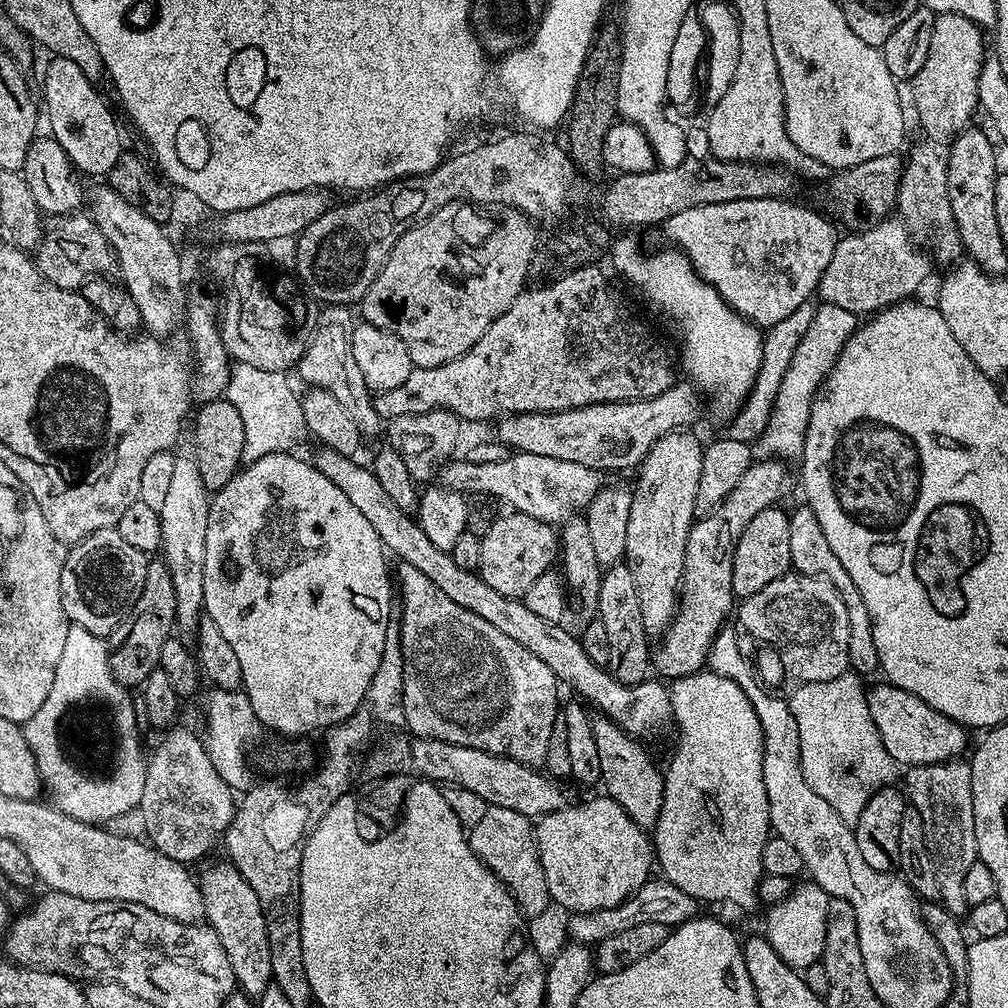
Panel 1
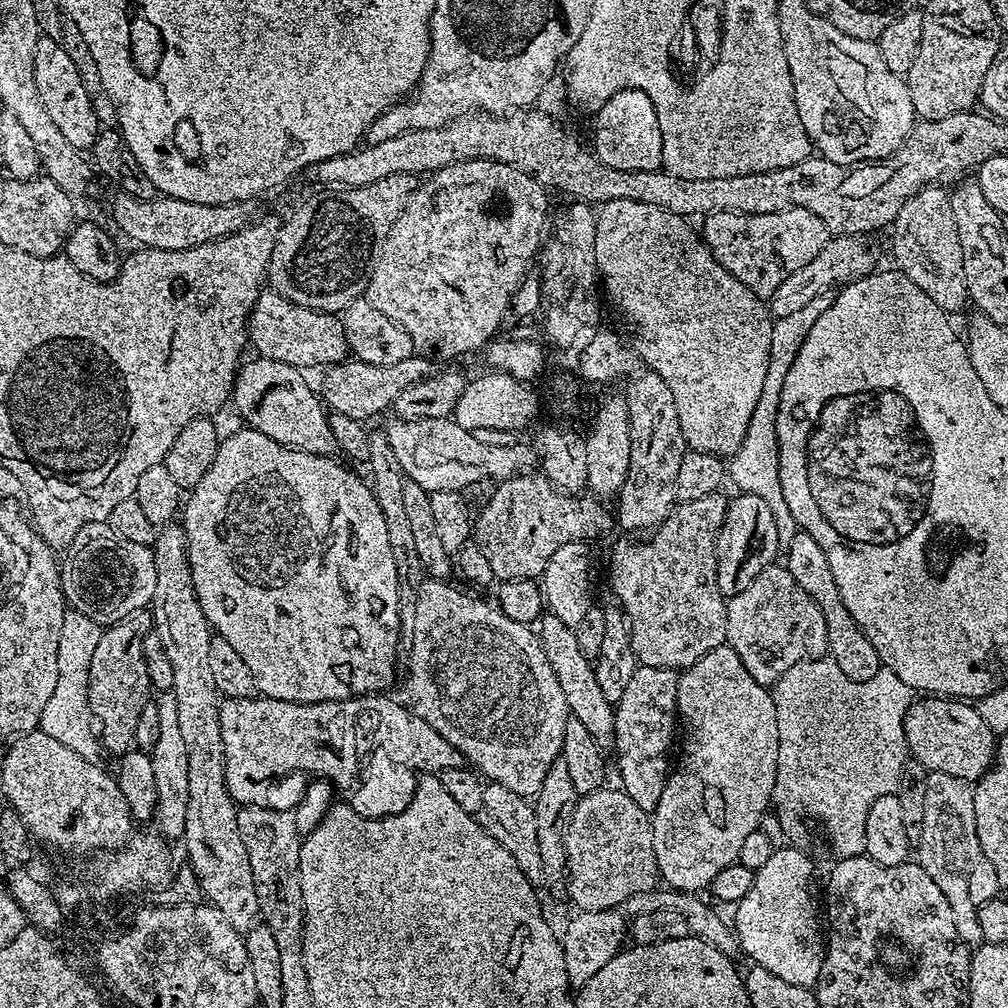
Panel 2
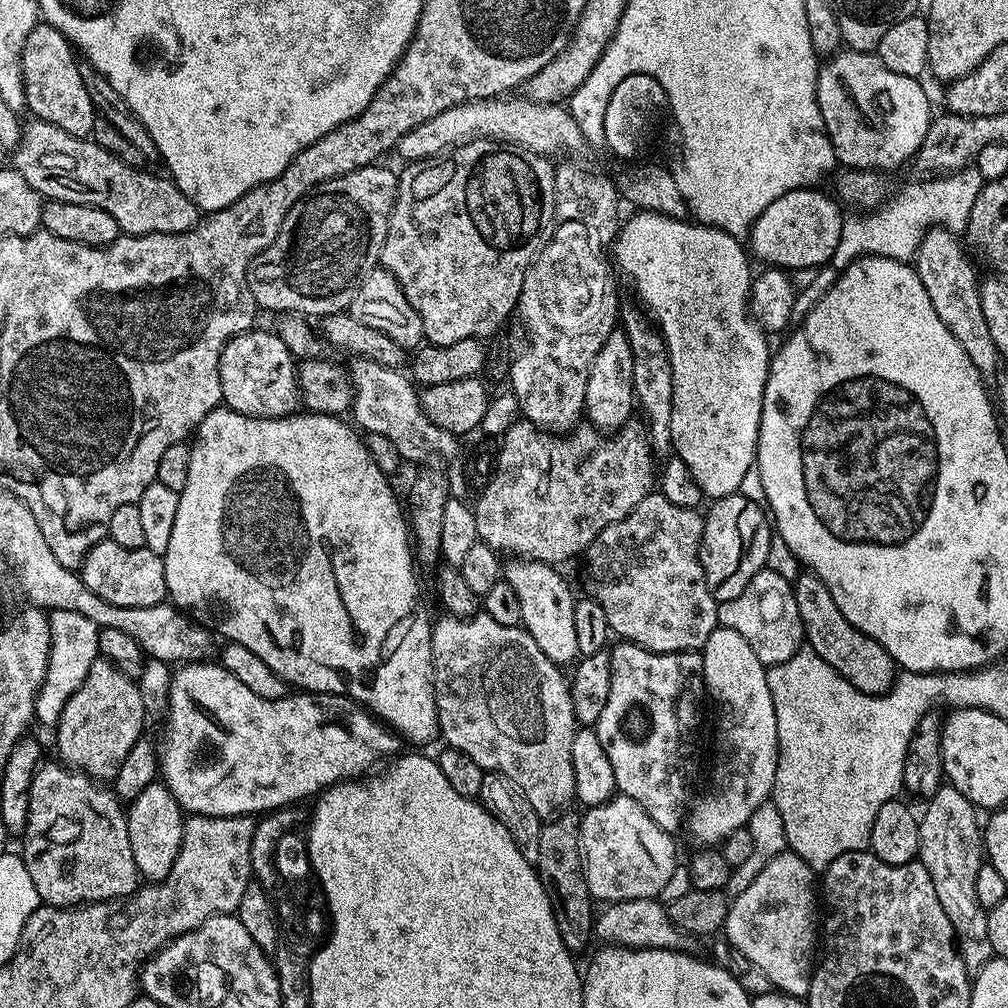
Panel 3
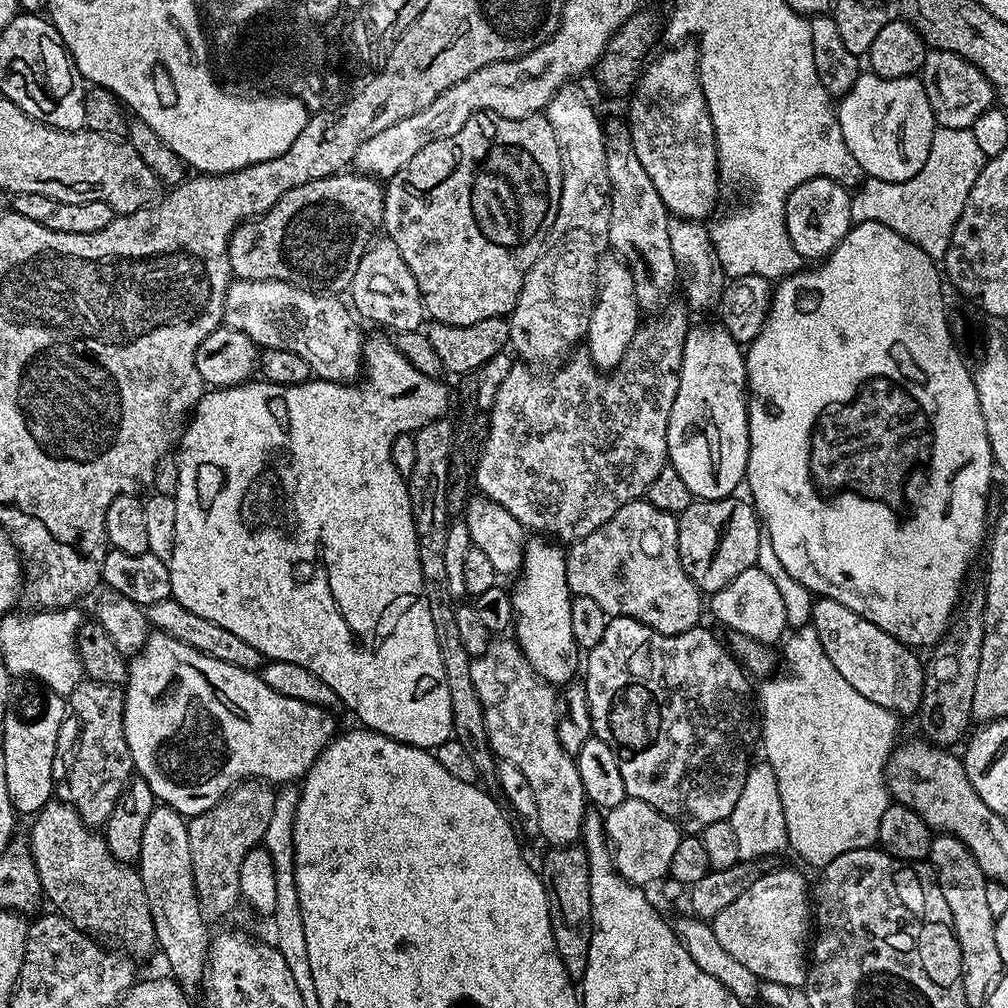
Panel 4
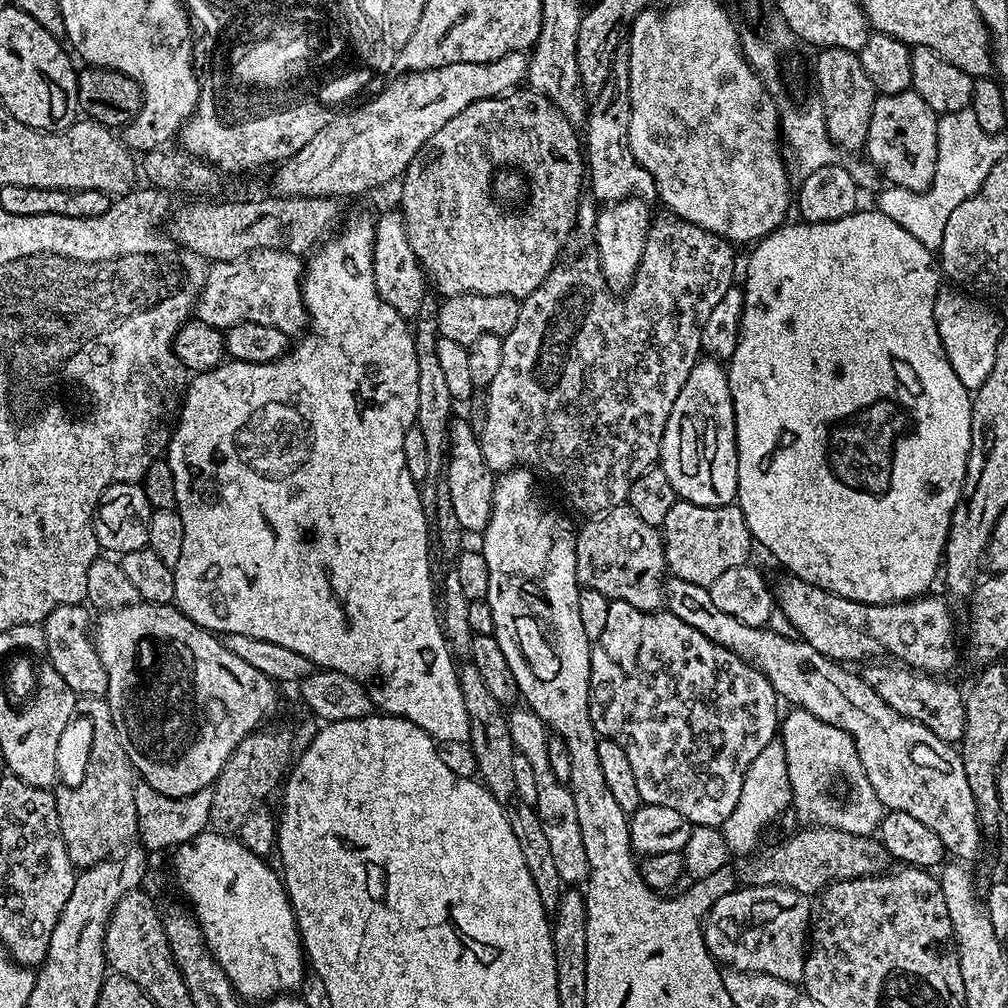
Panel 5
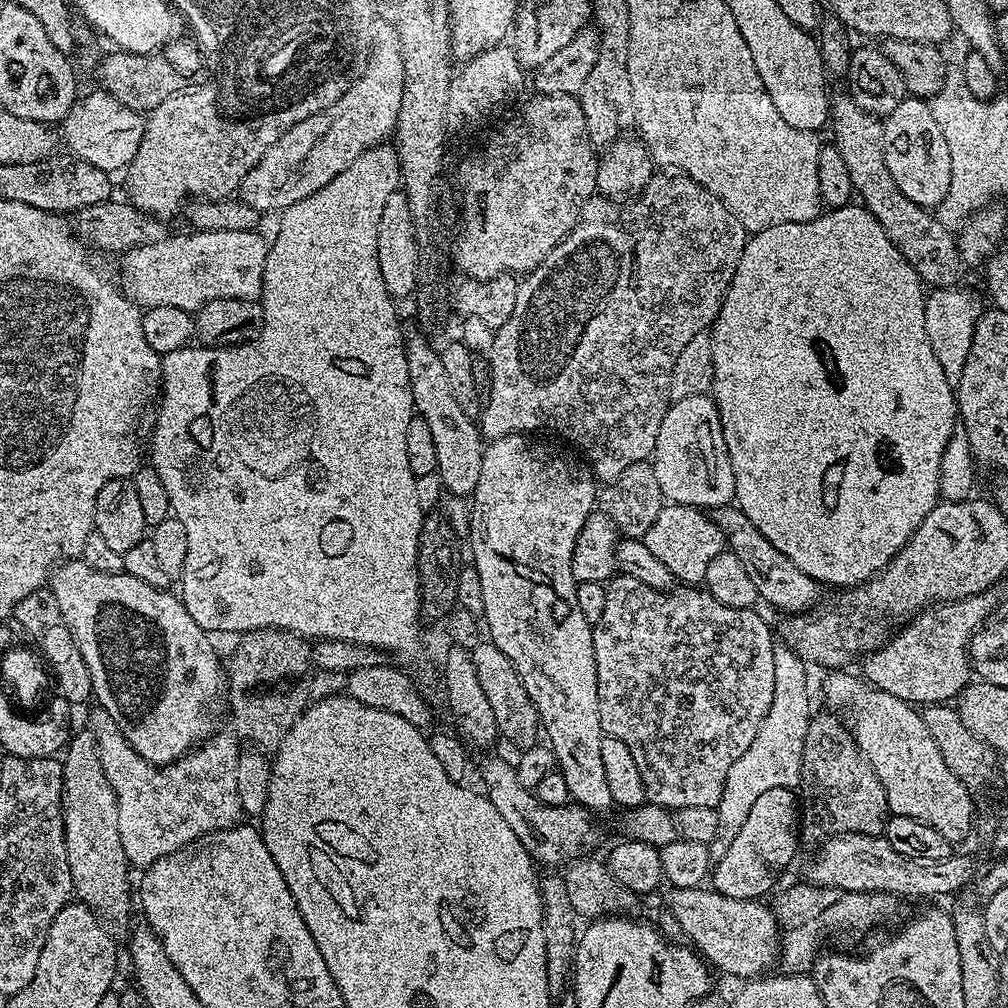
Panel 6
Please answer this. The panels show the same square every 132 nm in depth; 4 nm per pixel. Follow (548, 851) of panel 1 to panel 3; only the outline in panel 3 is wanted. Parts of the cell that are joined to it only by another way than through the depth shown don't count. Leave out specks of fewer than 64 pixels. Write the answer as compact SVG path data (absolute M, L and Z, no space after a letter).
M617 794L606 803L587 809L580 822L580 851L584 853L584 877L593 901L659 897L659 892L671 882L676 872L676 844L672 840L675 839L662 831L654 818L629 796Z

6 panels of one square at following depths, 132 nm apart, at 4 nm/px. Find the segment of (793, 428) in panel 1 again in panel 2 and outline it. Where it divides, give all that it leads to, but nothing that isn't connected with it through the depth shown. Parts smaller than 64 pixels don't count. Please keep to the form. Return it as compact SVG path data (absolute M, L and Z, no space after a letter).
M832 292L818 294L809 305L802 307L797 313L779 317L772 327L770 361L767 363L766 379L762 382L761 397L758 406L750 418L746 437L742 446L731 457L728 464L729 481L737 487L739 493L752 493L762 498L770 510L774 511L775 525L778 526L778 538L781 547L786 548L793 541L797 532L796 523L790 508L786 506L785 496L781 493L780 451L777 444L777 414L781 404L781 394L785 386L786 376L795 363L799 352L807 340L810 330L820 320L822 314L829 309L834 299Z

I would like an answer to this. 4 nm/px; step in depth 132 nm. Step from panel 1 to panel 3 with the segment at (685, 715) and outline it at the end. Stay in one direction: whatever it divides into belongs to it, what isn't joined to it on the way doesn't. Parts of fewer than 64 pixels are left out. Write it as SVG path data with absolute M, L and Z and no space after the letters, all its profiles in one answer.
M718 626L706 638L702 655L707 695L720 707L716 740L732 757L713 770L708 792L701 796L699 793L691 801L686 812L686 832L688 828L697 845L720 846L734 830L745 827L750 814L772 795L778 770L778 718L774 714L774 698L770 698L768 668L738 630Z

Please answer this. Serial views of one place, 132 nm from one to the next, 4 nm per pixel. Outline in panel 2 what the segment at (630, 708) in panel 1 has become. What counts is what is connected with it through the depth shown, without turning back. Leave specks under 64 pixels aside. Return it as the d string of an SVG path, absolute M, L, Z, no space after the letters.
M252 358L249 364L248 361L241 363L236 373L231 403L236 403L243 423L266 434L266 438L274 438L274 442L306 454L335 457L338 449L330 430L326 405L304 376L307 375L301 369L286 362Z

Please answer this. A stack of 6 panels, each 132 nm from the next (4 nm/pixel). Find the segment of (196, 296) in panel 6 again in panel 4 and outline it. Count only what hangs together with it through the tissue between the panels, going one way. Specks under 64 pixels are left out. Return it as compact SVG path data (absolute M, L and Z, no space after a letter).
M235 279L231 286L227 290L226 302L224 303L224 318L223 323L225 327L232 328L236 331L242 332L242 334L251 338L251 340L261 349L278 349L278 350L290 350L290 354L298 354L298 358L303 358L307 364L312 368L313 373L319 379L322 380L338 380L341 382L352 382L357 378L356 375L361 375L362 372L362 353L366 348L366 336L362 334L362 330L359 324L356 322L357 317L353 314L353 311L349 308L349 305L334 297L334 294L325 294L322 292L316 293L307 287L301 285L295 285L291 281L285 280L237 280Z

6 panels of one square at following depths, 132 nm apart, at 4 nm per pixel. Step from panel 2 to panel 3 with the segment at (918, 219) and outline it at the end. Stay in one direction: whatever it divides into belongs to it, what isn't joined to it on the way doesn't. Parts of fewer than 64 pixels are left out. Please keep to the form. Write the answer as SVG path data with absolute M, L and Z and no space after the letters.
M932 228L922 238L914 257L914 267L918 278L922 278L922 286L926 286L926 294L930 294L930 302L946 322L946 330L958 338L958 346L970 354L970 362L980 371L981 376L991 378L997 375L996 367L1002 363L1000 351L994 346L994 338L990 338L990 329L986 326L986 317L982 315L982 298L980 297L980 280L964 253L965 245L959 244L957 233L947 228Z

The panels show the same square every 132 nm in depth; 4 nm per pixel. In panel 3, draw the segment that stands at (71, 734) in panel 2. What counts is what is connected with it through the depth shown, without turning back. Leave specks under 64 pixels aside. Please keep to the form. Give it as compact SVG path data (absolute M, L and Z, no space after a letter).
M74 610L52 612L48 617L48 625L52 645L48 659L48 673L40 692L36 695L35 719L37 721L45 720L52 726L59 721L66 702L80 689L90 666L100 656L98 646L100 629L94 622L90 622L90 618L82 618L82 614L78 614Z

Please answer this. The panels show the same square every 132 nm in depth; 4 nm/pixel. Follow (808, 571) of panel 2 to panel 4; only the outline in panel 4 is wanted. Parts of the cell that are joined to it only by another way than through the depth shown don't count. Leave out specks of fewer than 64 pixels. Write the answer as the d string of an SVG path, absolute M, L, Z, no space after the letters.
M817 599L812 605L810 623L818 630L818 642L822 642L822 650L826 658L830 658L830 666L862 694L862 698L870 698L870 702L895 712L897 717L905 718L919 713L920 699L924 689L924 664L917 653L908 645L886 634L874 622L866 622L854 610L846 610L842 602Z

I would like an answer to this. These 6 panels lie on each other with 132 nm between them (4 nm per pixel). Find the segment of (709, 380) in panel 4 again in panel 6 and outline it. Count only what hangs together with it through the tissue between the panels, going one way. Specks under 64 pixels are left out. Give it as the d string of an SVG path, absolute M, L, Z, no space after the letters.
M697 394L669 403L662 418L662 426L658 430L654 467L658 486L662 490L665 501L674 504L688 504L691 508L701 510L715 510L733 503L736 494L734 470L722 434L722 422L718 414L718 406L711 395Z

